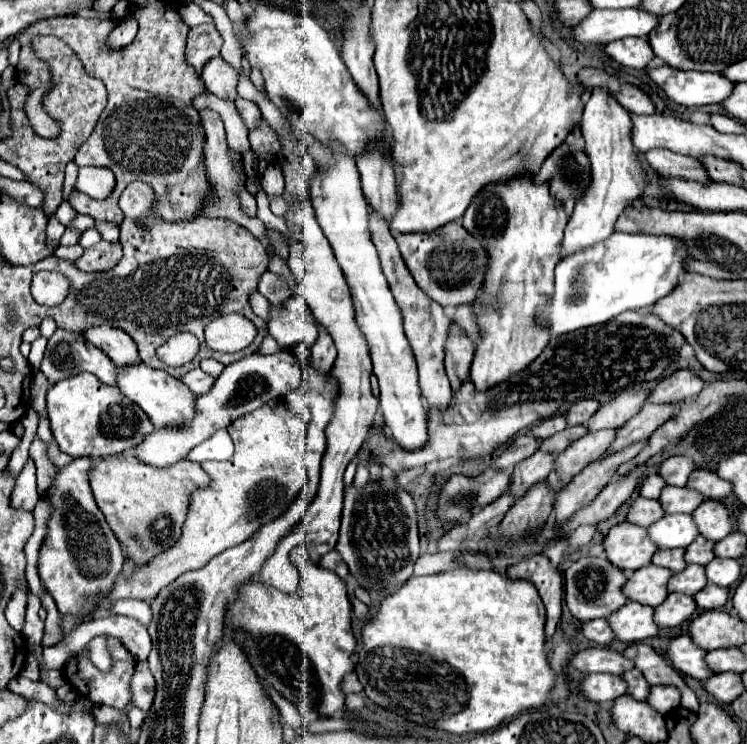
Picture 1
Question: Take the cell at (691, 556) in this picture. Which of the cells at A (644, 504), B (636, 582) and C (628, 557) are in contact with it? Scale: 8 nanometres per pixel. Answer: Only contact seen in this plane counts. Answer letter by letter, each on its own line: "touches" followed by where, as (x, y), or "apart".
A: apart
B: apart
C: apart

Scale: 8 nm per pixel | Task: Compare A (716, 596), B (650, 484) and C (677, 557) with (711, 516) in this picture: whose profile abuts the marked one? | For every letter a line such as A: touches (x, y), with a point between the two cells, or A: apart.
A: apart
B: apart
C: apart

